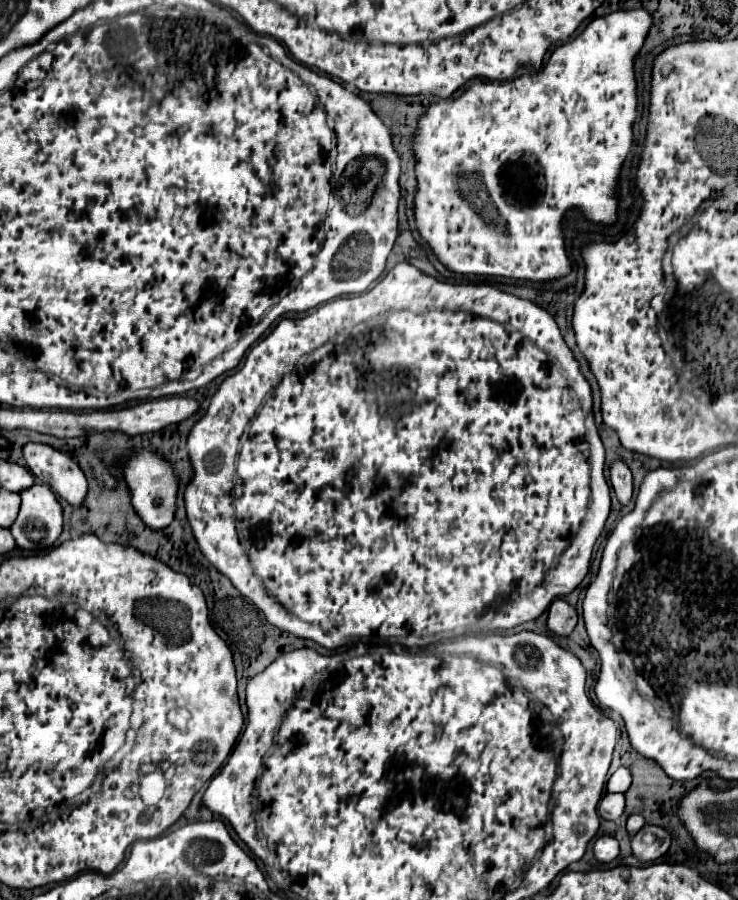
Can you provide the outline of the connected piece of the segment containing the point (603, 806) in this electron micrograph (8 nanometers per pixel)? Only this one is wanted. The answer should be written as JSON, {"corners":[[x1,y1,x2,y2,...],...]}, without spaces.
{"corners":[[605,793,603,799,599,801,599,815,607,821,615,821,621,817,623,813,623,807,625,807,625,797,623,793]]}

